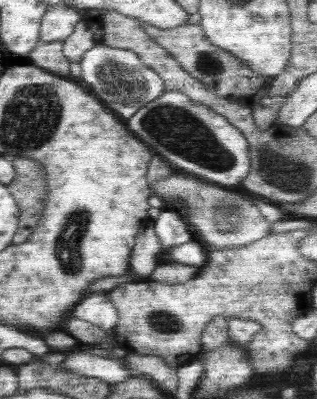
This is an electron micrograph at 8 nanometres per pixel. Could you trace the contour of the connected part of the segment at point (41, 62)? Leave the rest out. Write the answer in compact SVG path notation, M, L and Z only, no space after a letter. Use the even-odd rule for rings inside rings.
M52 41L50 43L38 43L37 46L26 56L26 59L42 67L52 74L69 77L69 61L63 53L63 42Z

